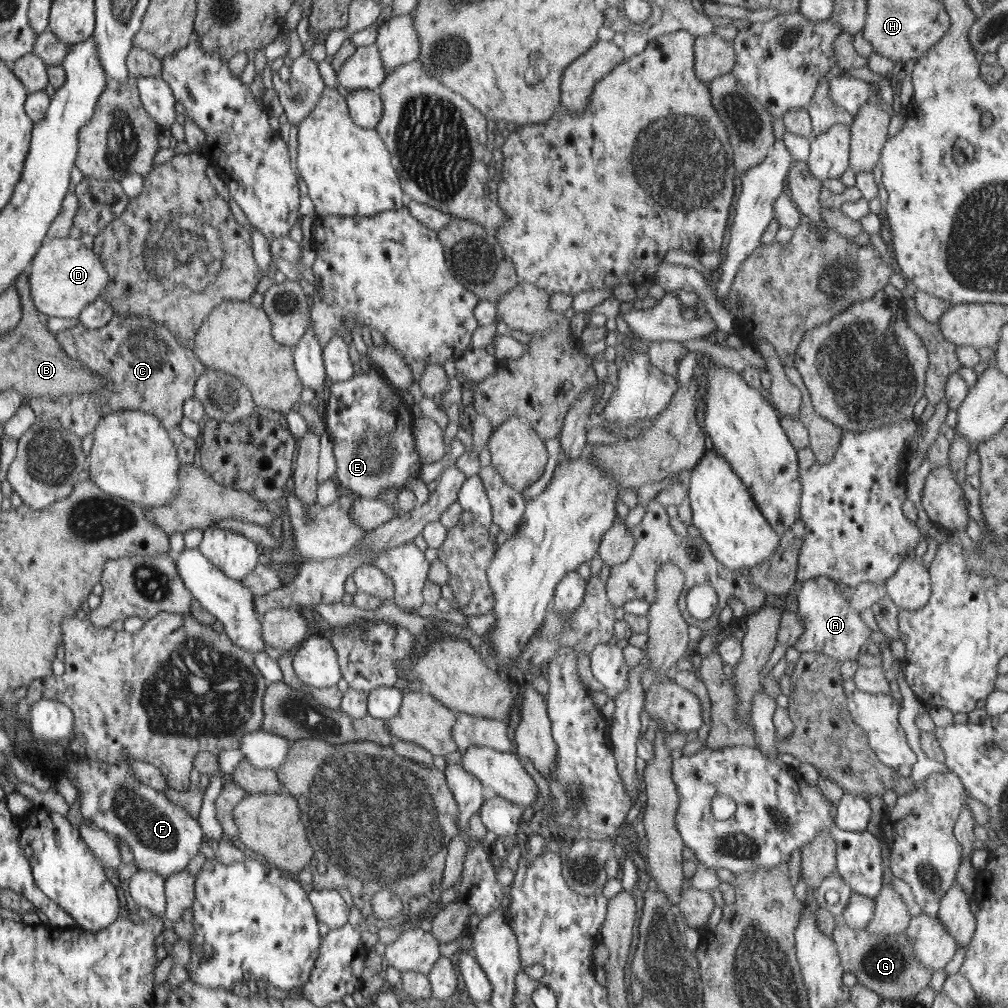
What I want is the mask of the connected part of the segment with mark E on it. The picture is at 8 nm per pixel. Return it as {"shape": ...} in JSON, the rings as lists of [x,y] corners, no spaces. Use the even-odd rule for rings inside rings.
{"shape":[[[370,365],[370,370],[368,373],[359,373],[358,375],[354,374],[352,378],[349,378],[347,381],[344,382],[335,382],[331,386],[331,393],[328,398],[328,402],[325,403],[325,431],[329,434],[331,441],[334,445],[334,456],[336,457],[337,462],[337,472],[333,479],[337,478],[338,482],[342,484],[342,486],[349,488],[352,492],[357,493],[358,497],[366,497],[366,498],[376,498],[380,497],[380,493],[383,492],[389,486],[400,486],[405,488],[405,484],[408,483],[408,478],[413,476],[420,476],[418,474],[418,468],[420,468],[420,454],[417,453],[416,447],[416,438],[410,436],[410,428],[398,428],[400,424],[398,424],[398,416],[400,416],[400,410],[402,410],[402,400],[400,400],[400,396],[396,396],[394,394],[394,390],[382,380],[382,376],[373,369],[373,365]]]}

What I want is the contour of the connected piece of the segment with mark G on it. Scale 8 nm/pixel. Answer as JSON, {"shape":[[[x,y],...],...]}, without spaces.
{"shape":[[[839,923],[830,938],[839,952],[843,970],[857,976],[857,982],[880,994],[884,1000],[914,999],[928,985],[934,972],[914,956],[914,947],[905,932],[900,934],[870,934],[867,929],[853,929]]]}

